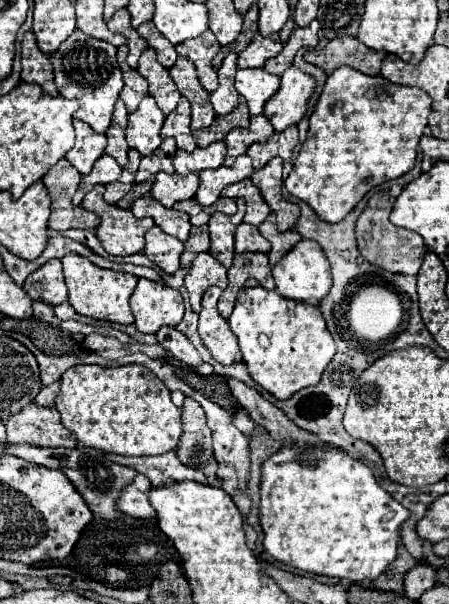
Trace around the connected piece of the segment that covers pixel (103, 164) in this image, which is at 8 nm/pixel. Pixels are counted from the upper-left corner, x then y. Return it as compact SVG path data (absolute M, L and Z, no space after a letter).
M104 154L100 160L96 160L92 172L82 178L82 182L80 182L80 186L78 186L72 202L78 206L78 204L82 202L82 198L86 196L86 192L90 192L96 184L104 184L104 186L106 186L106 184L110 184L112 180L118 180L120 172L122 172L122 168L118 166L118 162L116 162L112 156Z

